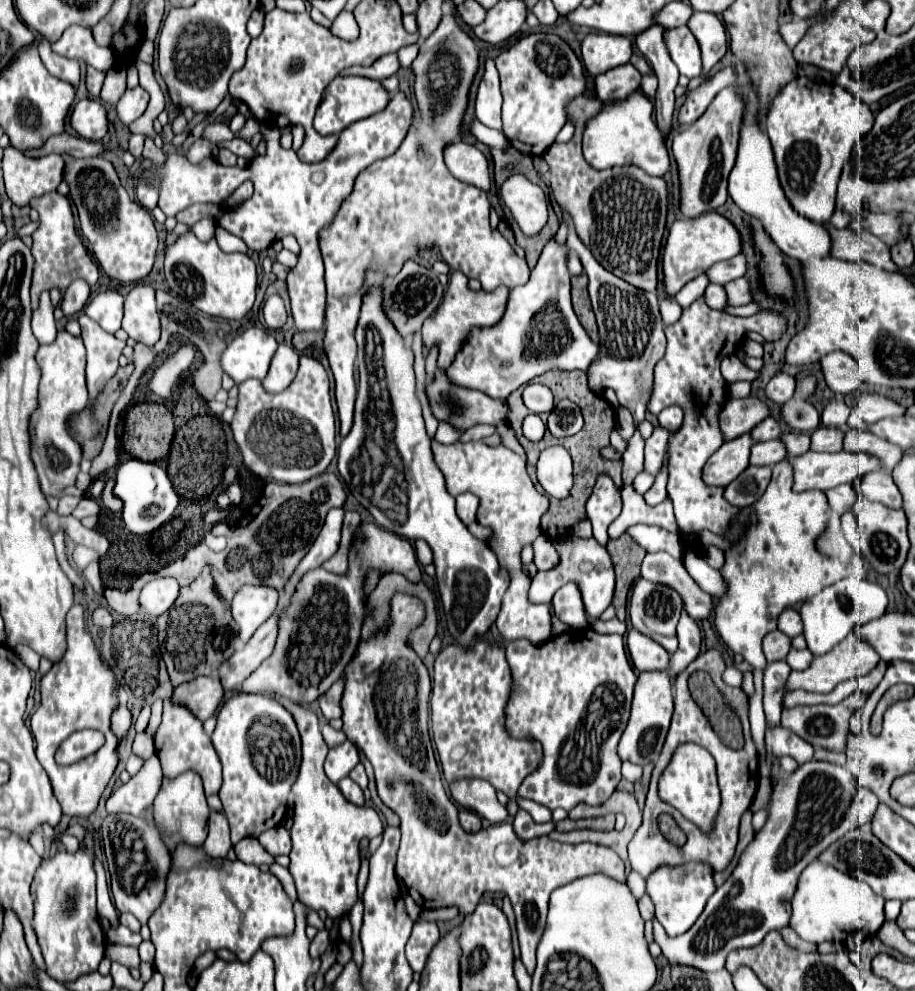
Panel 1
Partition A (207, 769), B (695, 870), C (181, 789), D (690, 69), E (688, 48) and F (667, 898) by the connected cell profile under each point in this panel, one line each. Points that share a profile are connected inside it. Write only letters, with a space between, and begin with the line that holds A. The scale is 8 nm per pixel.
A
B F
C
D E

